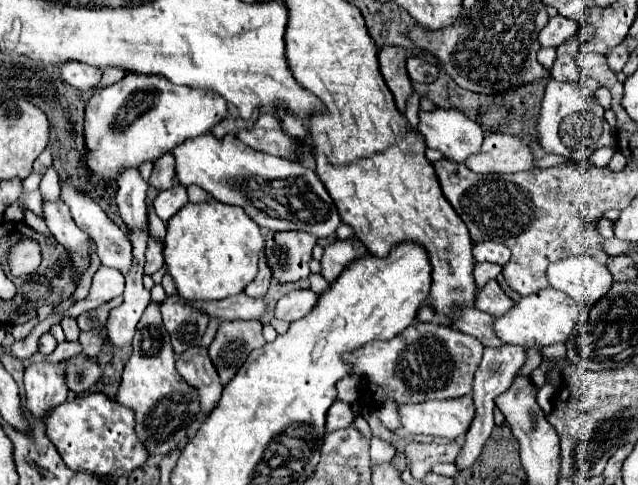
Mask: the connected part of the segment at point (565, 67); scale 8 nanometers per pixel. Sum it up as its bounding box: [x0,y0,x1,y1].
[551,23,593,81]

